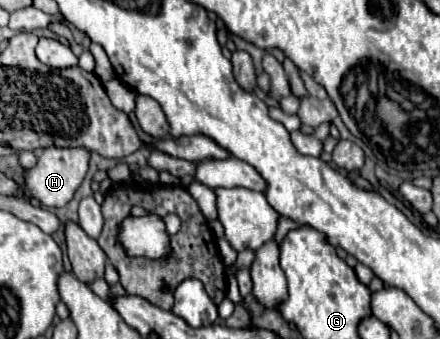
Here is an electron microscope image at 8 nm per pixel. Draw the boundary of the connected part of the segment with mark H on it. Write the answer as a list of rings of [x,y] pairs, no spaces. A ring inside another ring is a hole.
[[[45,148],[39,154],[37,166],[25,172],[25,180],[20,188],[27,199],[37,198],[47,208],[61,208],[73,198],[75,190],[81,186],[85,174],[87,174],[87,166],[89,166],[89,152],[87,150],[81,150],[81,148],[73,148],[73,150]]]

